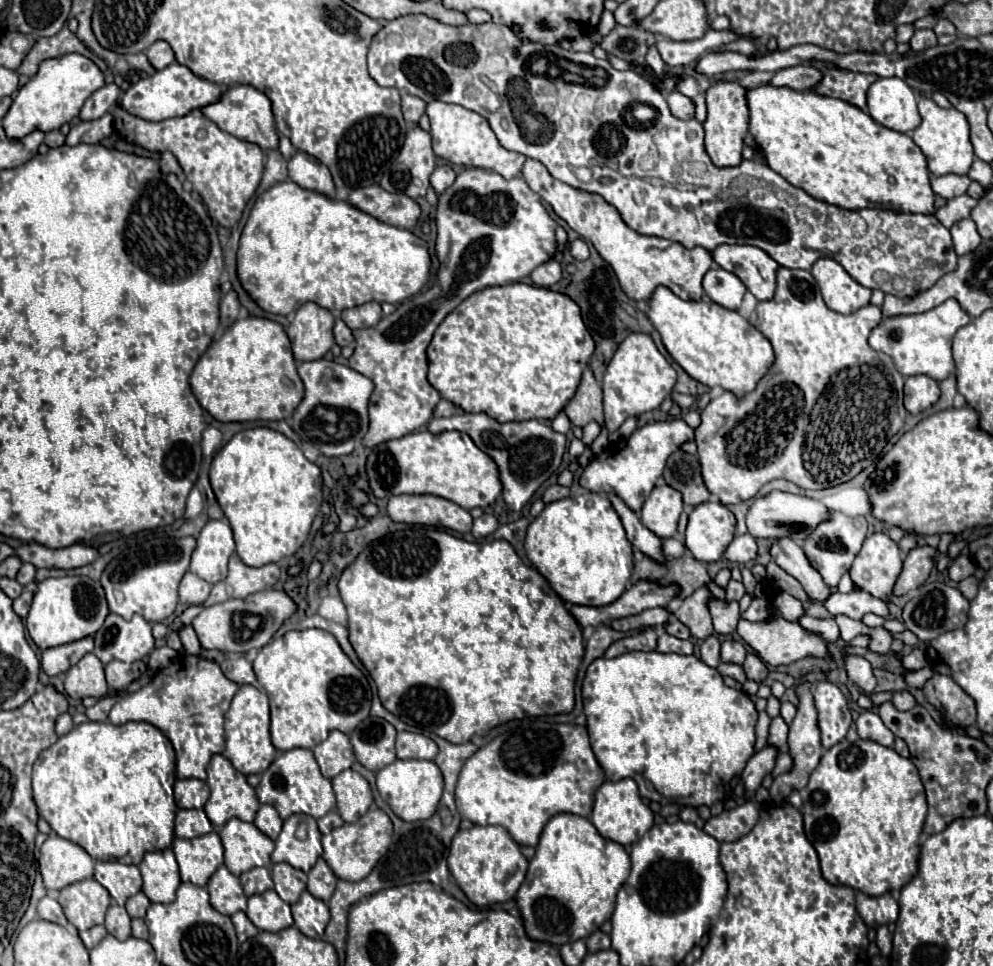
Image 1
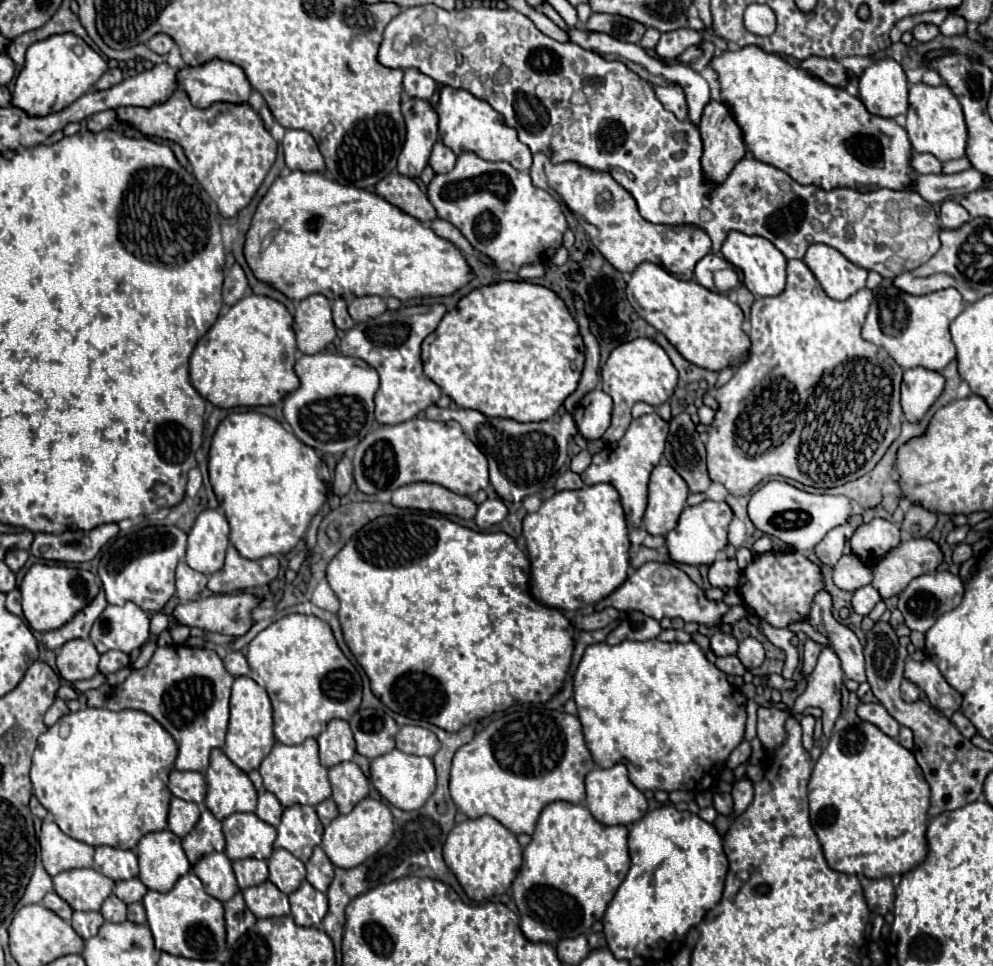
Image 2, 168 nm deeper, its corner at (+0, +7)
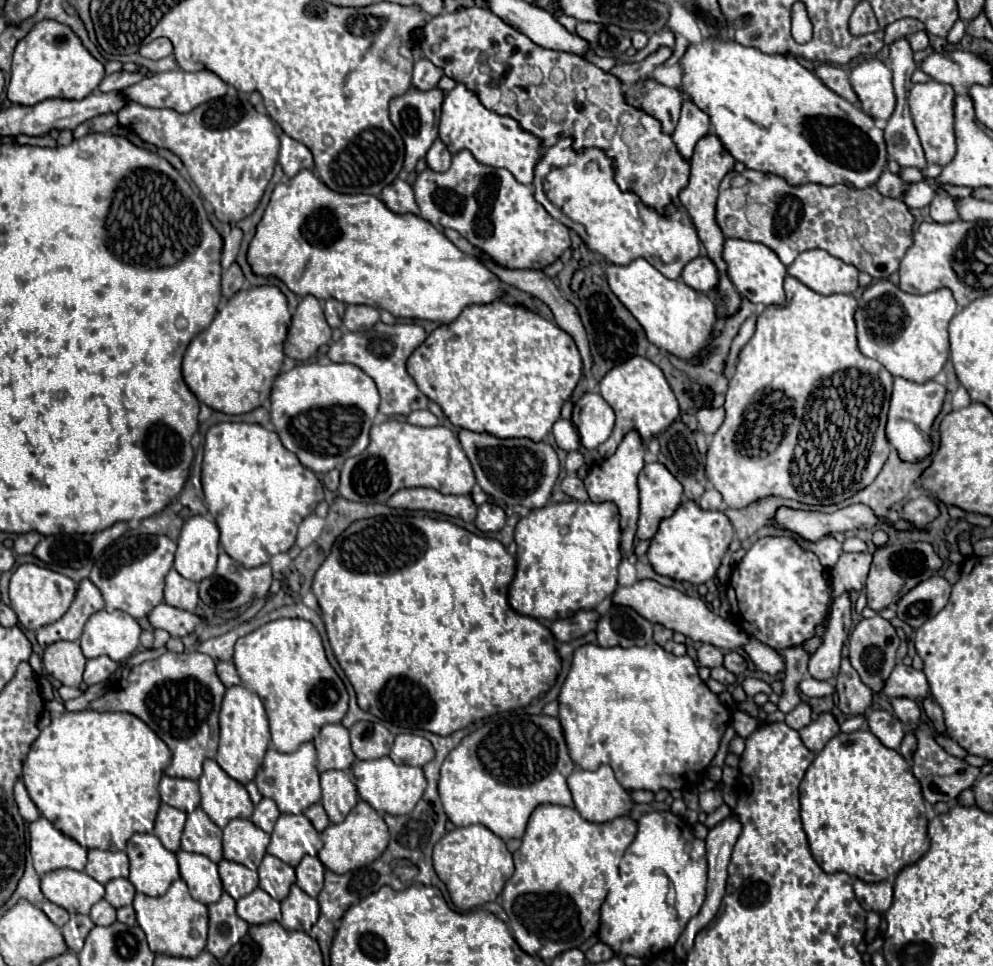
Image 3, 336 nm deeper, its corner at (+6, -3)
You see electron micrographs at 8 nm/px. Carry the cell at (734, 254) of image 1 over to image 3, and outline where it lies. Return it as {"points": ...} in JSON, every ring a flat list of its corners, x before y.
{"points":[[728,238,724,242,724,260,728,264,728,276,738,288,738,292,752,300,754,304,784,304,784,278,786,278,786,266,780,262,780,258,764,244,748,242,748,240,738,240,738,238]]}

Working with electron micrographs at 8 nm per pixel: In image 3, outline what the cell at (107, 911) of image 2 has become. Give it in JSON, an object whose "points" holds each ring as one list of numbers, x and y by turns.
{"points":[[100,900,92,906,90,918,98,926,110,926,112,922,116,922,116,908,112,908,106,900]]}

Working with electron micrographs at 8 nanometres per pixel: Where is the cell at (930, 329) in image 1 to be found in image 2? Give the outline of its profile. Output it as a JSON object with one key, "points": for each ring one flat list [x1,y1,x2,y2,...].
{"points":[[882,286,876,290,870,304,870,312,862,326,862,338,884,348,904,370,920,366,940,372,956,358,956,348,950,338,950,322,962,310,964,300,954,288,944,288,926,296,912,296,894,290,894,286]]}

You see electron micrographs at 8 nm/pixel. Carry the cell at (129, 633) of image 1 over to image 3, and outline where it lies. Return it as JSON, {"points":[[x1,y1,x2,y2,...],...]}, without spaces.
{"points":[[98,610,88,618,80,636,82,654,86,658,110,656,114,662,124,662,136,652,140,632,138,622,130,614]]}

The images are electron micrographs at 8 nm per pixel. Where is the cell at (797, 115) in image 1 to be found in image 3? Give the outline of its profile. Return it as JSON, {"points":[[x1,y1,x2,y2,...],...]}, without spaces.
{"points":[[710,36,708,40,702,40,698,44,690,44,688,50,684,52,684,56,680,58,680,70,682,70,682,92,702,110,710,116,712,122,712,130,714,134,720,138,720,142,724,144,724,148,738,160,742,162,746,168,752,170,760,170,760,172,770,172,776,176,782,176,788,180,788,184,806,184,806,182,816,182,816,184,848,184,852,188,866,188,872,186,876,182,876,176,880,176,880,172,886,166,886,148,884,148,884,138,882,138,882,130,874,126,874,120,864,114,862,110,858,110,854,104,850,104,848,100,840,98,836,92,832,92,830,88,826,88,822,84,822,80,812,72,806,70,794,56,782,56,782,54,764,54,758,48,748,48,742,46,734,40,718,40,716,36]]}

